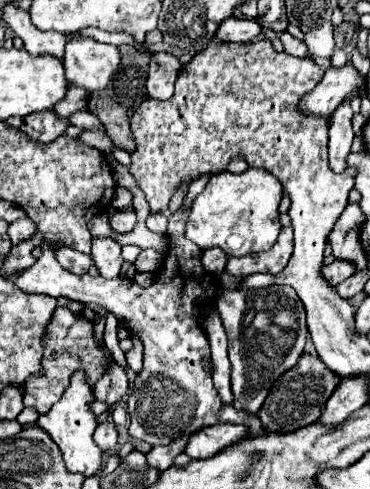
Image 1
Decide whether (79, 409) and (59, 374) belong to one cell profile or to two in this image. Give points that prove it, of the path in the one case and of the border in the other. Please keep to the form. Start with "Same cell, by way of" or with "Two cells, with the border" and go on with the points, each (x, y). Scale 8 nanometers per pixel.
Two cells, with the border (39, 415), (48, 413), (51, 407), (61, 399), (65, 389), (70, 385), (71, 377), (77, 371), (82, 371), (85, 374), (88, 388), (94, 390)

